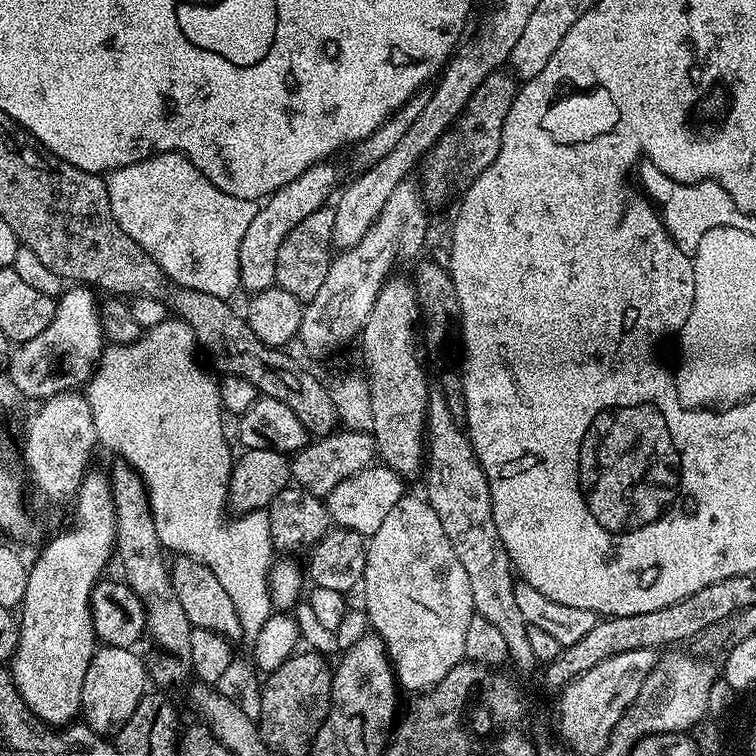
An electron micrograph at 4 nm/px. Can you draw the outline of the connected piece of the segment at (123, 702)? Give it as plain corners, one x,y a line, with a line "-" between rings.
103,645
93,653
87,666
80,699
81,717
92,731
101,736
112,736
120,732
121,726
130,720
138,702
146,694
147,672
143,657
135,652
129,648

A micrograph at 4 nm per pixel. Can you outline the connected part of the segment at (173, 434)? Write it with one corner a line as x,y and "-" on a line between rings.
167,318
147,329
132,344
109,343
88,380
86,397
99,443
105,444
116,458
129,464
142,478
161,549
191,556
212,570
214,578
226,589
230,602
234,602
234,610
238,610
241,637
255,642
262,626
274,615
268,589
268,576
274,563
270,518
264,510
245,512
237,515
237,520
224,517
224,508
229,507
228,483
234,451
224,433
226,412
220,403
220,385
215,379
212,381
213,373
202,360
200,365
199,359
191,326
185,320

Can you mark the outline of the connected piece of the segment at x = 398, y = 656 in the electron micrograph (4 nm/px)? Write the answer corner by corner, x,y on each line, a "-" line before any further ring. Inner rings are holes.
406,494
386,514
385,521
367,541
365,572
362,581
365,612
375,635
384,641
397,683
414,694
428,691
464,660
467,627
475,616
470,578
451,546
433,508
425,497

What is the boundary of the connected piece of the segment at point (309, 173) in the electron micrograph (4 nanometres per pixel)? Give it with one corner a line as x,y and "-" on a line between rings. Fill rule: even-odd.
332,162
311,164
306,171
294,178
294,182
286,182
257,207
246,235
242,238
242,246
238,246
238,270
240,271
240,288
255,294
264,288
271,288
276,282
276,259
278,246
286,242
286,234
302,222
302,218
310,218
314,210
325,207
329,203
328,195
336,188
336,168

